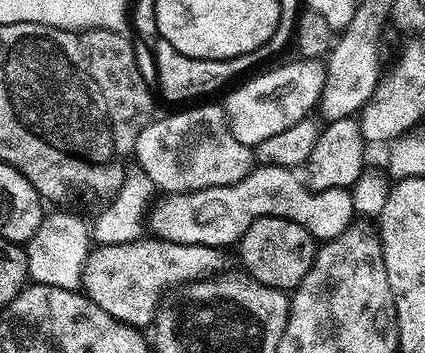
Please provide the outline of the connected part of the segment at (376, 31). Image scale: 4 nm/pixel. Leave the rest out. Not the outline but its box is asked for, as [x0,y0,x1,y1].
[319,16,386,121]

